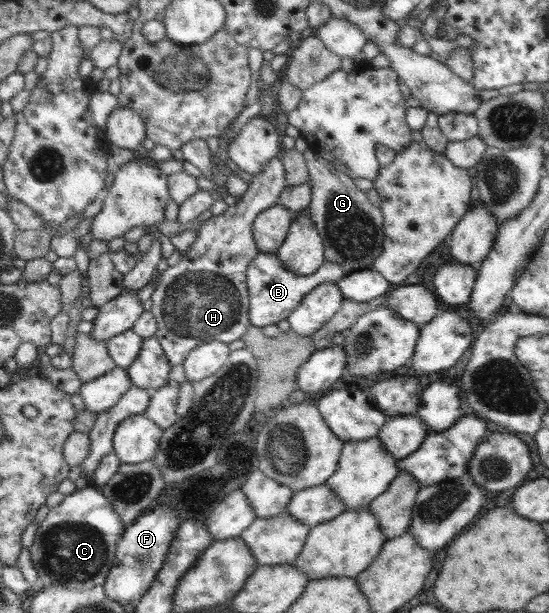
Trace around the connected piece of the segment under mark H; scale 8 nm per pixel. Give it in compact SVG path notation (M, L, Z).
M279 156L271 158L265 168L253 174L251 184L234 207L228 207L224 214L215 216L203 224L197 225L198 238L191 249L174 266L169 266L153 290L150 313L155 317L157 330L154 337L160 342L168 362L183 365L191 351L201 344L219 341L228 345L239 340L251 326L249 320L249 294L246 273L249 266L259 253L252 236L252 227L257 215L270 206L280 204L279 196L285 186L285 169Z

